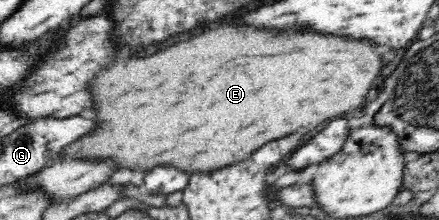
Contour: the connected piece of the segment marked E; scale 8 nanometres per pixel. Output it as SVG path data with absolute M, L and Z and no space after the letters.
M244 23L222 25L214 31L206 31L198 37L192 37L192 39L176 43L176 45L164 49L164 51L158 51L156 55L150 55L150 57L144 57L144 59L120 59L112 67L102 71L92 81L94 101L98 103L94 119L100 123L100 127L94 135L86 135L84 139L80 139L80 141L72 143L70 147L66 147L62 153L64 153L64 157L78 157L78 159L110 159L118 167L144 169L144 171L150 171L156 165L173 165L190 173L210 172L218 168L228 167L230 164L241 162L242 159L250 157L254 151L258 151L258 147L262 147L262 145L266 145L274 139L282 139L286 135L292 135L294 131L300 131L302 127L314 127L314 125L330 119L332 115L342 115L342 113L348 113L348 111L356 109L358 105L362 105L366 101L368 91L372 89L372 83L380 75L382 65L384 65L382 57L374 49L376 47L372 43L342 39L342 37L336 37L336 35L322 35L318 31L308 31L308 29L300 31L300 33L280 33L278 35L278 33L272 33L272 31L248 27Z

